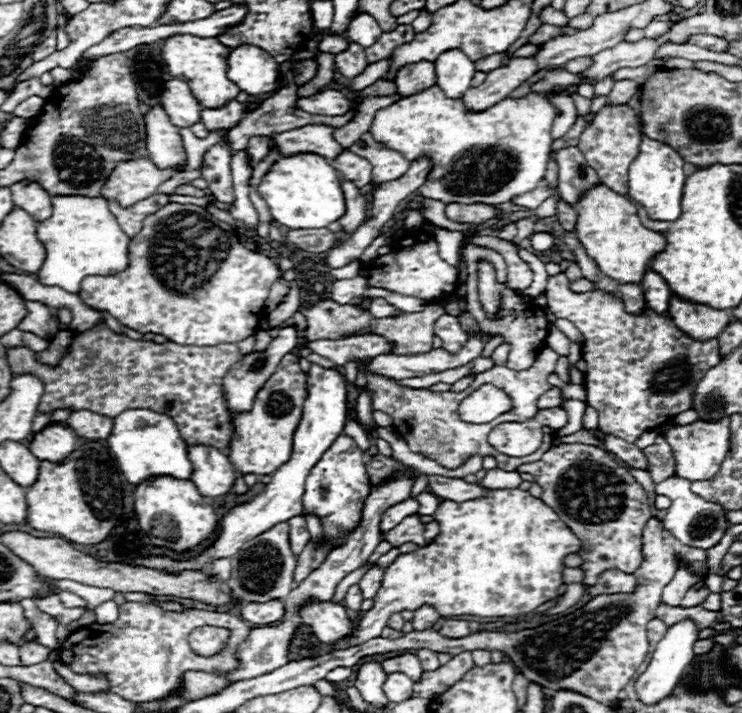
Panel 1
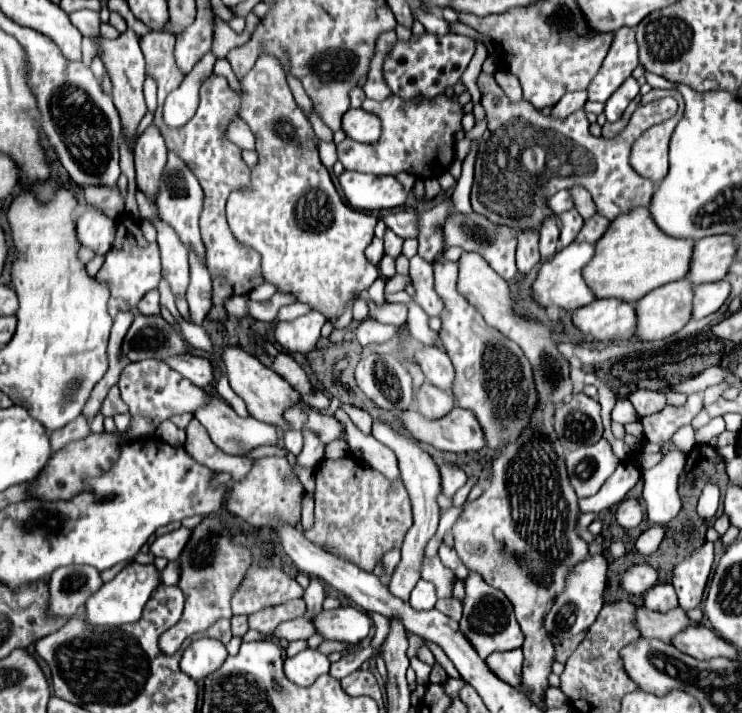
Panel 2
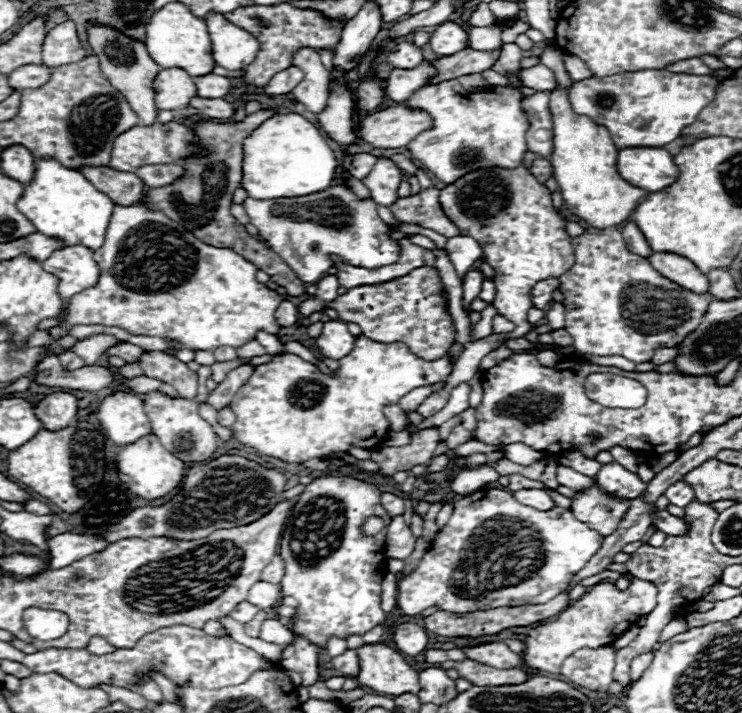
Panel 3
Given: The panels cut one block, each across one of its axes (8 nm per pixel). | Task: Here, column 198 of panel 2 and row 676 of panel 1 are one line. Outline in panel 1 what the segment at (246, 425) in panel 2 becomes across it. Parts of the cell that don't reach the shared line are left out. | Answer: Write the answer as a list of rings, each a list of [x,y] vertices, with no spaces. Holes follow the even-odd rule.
[[[402,654],[402,656],[396,656],[396,658],[388,658],[388,660],[382,662],[382,666],[384,666],[384,670],[388,674],[392,674],[392,672],[404,672],[414,682],[418,682],[420,676],[424,674],[424,670],[420,666],[420,660],[414,654]]]

